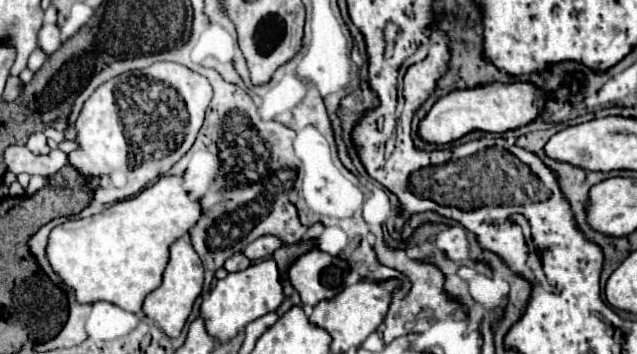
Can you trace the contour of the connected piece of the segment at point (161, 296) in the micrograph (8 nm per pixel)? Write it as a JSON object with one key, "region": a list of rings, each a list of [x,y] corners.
{"region":[[[184,235],[174,243],[174,247],[170,247],[170,263],[164,271],[162,285],[144,299],[146,317],[150,317],[168,337],[178,337],[186,325],[188,315],[192,313],[196,297],[202,291],[202,283],[204,283],[204,265],[190,243],[190,237]]]}

